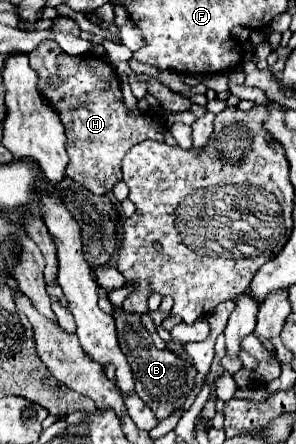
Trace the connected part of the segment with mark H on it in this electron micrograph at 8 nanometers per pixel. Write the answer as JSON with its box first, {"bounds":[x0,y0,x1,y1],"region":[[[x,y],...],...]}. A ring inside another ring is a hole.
{"bounds":[31,40,166,194],"region":[[[43,40],[31,54],[31,68],[39,72],[39,90],[43,96],[55,104],[55,108],[61,114],[61,122],[65,124],[65,134],[67,134],[67,154],[69,154],[69,164],[67,164],[67,176],[85,184],[93,194],[107,194],[113,190],[113,186],[121,180],[121,160],[133,148],[135,144],[151,138],[151,140],[163,140],[163,128],[166,128],[163,119],[157,115],[139,116],[133,118],[127,112],[127,106],[123,102],[121,94],[121,84],[119,76],[113,70],[113,66],[101,58],[101,56],[71,56],[61,50],[61,46],[55,40]]]}

